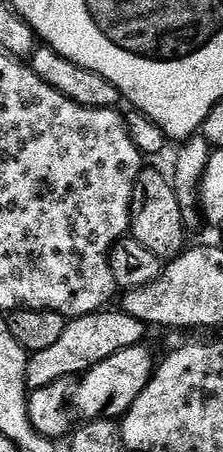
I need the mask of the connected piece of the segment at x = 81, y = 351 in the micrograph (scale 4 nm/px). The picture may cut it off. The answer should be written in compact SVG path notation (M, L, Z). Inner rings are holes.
M107 308L94 314L73 317L68 321L66 330L53 346L33 353L29 357L29 389L35 390L42 386L52 385L56 380L68 380L74 374L80 376L116 352L143 343L146 332L148 332L146 324L116 308Z

